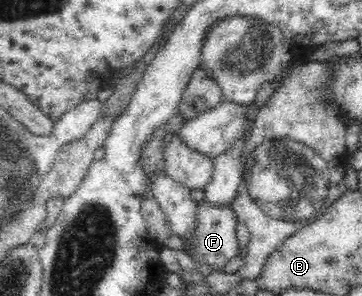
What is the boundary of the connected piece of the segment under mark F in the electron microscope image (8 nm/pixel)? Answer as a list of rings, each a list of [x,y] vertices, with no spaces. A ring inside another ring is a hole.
[[[202,198],[196,203],[196,216],[193,226],[193,231],[190,233],[188,239],[187,249],[184,249],[193,263],[201,263],[203,265],[209,265],[213,272],[224,272],[225,265],[233,259],[236,255],[239,255],[239,242],[235,236],[237,231],[237,214],[233,211],[230,204],[214,204],[209,202],[207,198]]]

